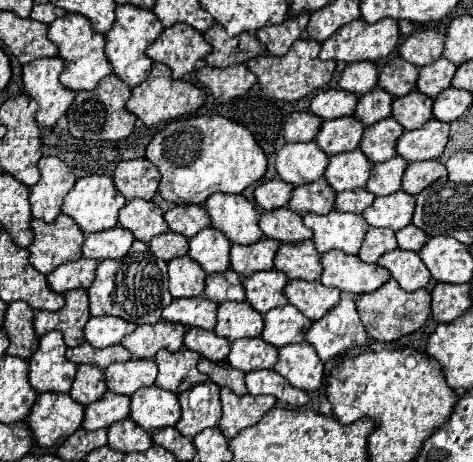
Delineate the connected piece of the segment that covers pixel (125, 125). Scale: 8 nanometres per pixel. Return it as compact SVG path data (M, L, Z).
M104 76L100 84L90 92L78 92L72 106L68 108L68 132L74 138L84 140L122 140L134 132L136 118L126 112L126 102L130 98L130 86L116 76Z

